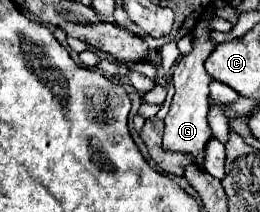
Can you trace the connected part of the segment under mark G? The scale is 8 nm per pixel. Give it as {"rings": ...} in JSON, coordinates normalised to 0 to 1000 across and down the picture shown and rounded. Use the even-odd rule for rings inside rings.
{"rings":[[[785,80],[754,137],[746,137],[746,212],[738,212],[738,250],[731,259],[700,259],[692,288],[677,297],[677,335],[669,335],[669,467],[654,495],[654,524],[631,561],[638,608],[623,637],[623,693],[638,712],[662,722],[715,722],[738,741],[746,778],[769,788],[769,807],[785,807],[785,703],[792,675],[815,646],[808,590],[800,590],[800,514],[808,514],[808,458],[800,458],[800,392],[815,382],[815,363],[792,344],[785,325],[785,288],[792,269],[823,241],[823,203],[808,193],[808,146],[800,146],[800,80]]]}

